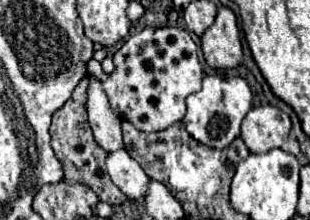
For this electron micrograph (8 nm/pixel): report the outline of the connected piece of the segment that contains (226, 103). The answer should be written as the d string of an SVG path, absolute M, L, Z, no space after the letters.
M221 73L207 75L203 79L203 89L187 97L187 115L183 117L183 123L195 141L211 149L225 149L231 145L235 137L239 137L241 121L251 111L251 107L253 107L253 93L245 83L245 79Z

